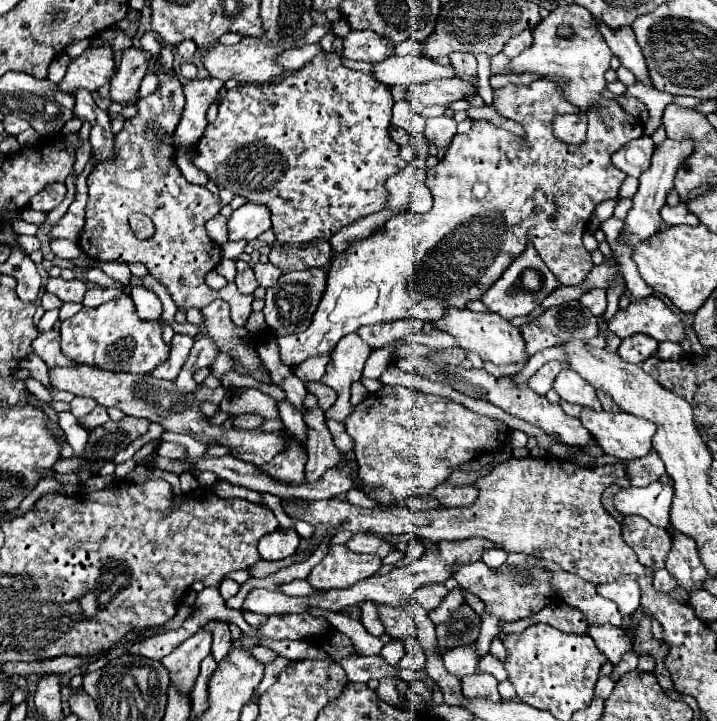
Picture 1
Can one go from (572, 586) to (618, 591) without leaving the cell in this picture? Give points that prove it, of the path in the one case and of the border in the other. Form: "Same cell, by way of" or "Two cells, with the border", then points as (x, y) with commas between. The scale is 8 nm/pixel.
Two cells, with the border (597, 586), (596, 591), (602, 597), (605, 597), (606, 599), (613, 601), (618, 606), (619, 612), (624, 617)

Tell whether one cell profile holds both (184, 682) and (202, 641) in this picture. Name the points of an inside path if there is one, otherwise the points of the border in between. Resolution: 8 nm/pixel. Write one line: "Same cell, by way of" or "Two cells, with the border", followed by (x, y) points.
Same cell, by way of (197, 655)

